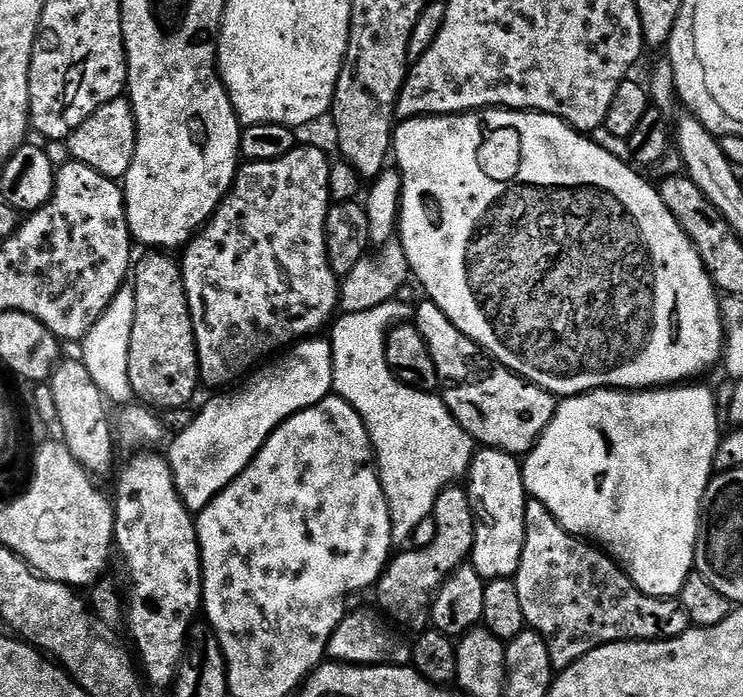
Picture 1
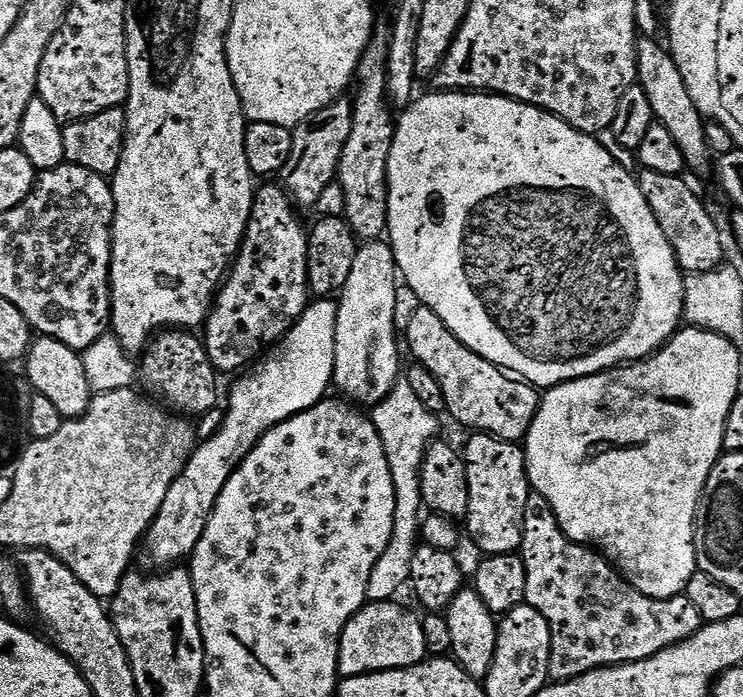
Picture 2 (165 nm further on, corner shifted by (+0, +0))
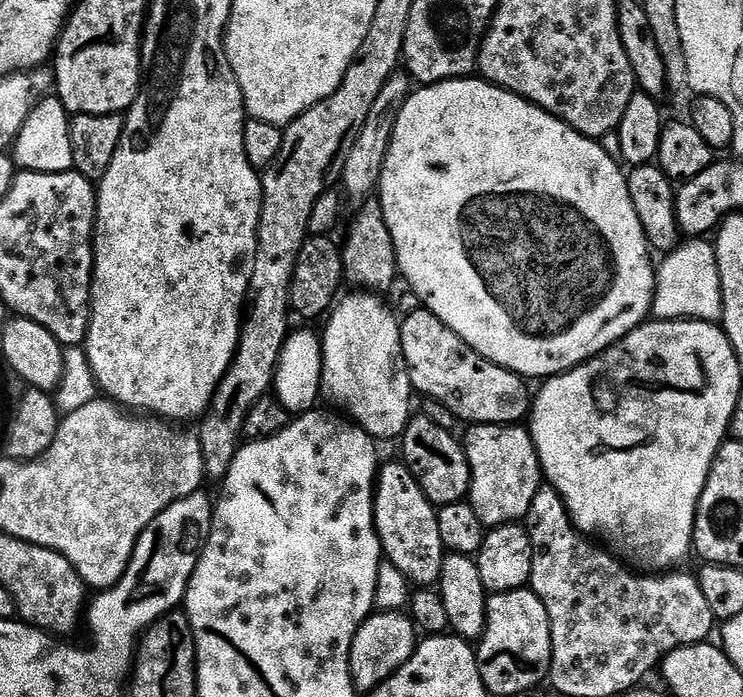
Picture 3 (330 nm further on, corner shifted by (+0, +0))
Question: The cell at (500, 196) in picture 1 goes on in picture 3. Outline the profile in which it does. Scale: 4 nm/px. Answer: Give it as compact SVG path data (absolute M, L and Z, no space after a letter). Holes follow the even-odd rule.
M483 78L444 80L441 84L417 87L409 96L406 106L402 106L398 122L394 122L392 141L380 175L378 199L390 238L394 238L399 275L408 283L405 285L411 292L421 299L423 307L436 315L447 328L454 330L466 346L516 376L547 378L569 372L617 344L626 334L645 323L652 311L656 289L654 260L652 264L654 256L648 247L642 224L638 222L634 204L630 202L625 169L618 163L617 157L613 153L612 157L600 144L603 143L574 131L545 108Z

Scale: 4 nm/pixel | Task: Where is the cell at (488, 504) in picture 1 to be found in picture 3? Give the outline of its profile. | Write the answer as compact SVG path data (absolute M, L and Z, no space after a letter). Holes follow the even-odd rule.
M473 424L467 430L462 443L472 475L472 486L467 494L472 509L488 528L523 521L530 510L530 502L534 502L534 494L542 486L540 456L536 453L531 431L520 424Z

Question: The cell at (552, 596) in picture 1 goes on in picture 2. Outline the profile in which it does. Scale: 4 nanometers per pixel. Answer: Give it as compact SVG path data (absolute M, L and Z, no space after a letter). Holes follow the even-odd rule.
M529 494L526 498L526 518L522 530L519 553L526 566L526 602L546 618L552 631L549 677L553 681L573 680L595 668L609 668L615 664L629 664L650 658L686 638L702 626L694 602L687 594L665 600L650 598L624 579L599 551L576 544L560 528L558 518L546 498Z

